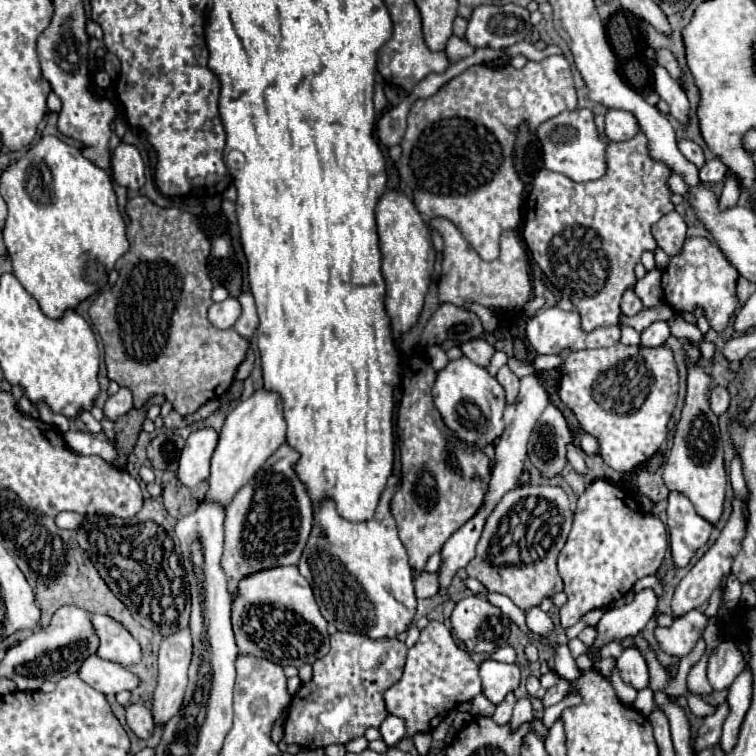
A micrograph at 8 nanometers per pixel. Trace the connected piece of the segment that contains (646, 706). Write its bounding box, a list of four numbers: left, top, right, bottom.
[633,688,655,716]

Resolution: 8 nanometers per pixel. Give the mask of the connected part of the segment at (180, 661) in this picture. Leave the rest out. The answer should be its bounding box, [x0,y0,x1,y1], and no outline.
[151,630,191,726]

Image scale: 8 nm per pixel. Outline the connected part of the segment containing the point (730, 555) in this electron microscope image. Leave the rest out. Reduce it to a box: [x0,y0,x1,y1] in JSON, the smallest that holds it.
[673,496,747,616]

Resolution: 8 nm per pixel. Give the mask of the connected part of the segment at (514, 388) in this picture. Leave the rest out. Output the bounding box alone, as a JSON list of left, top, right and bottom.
[497,364,519,404]

